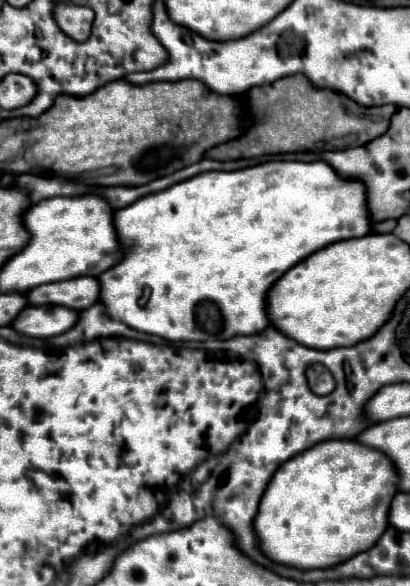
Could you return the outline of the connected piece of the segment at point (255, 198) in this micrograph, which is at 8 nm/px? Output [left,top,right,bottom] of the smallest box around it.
[98,161,372,341]

